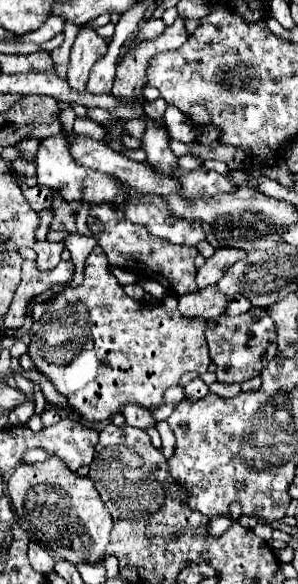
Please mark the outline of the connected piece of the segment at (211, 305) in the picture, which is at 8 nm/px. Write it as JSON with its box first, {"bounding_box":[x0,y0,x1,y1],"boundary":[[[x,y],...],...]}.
{"bounding_box":[179,285,227,317],"boundary":[[[207,285],[199,293],[187,293],[179,297],[179,311],[185,313],[185,317],[217,317],[227,307],[227,295],[219,291],[217,285]]]}

